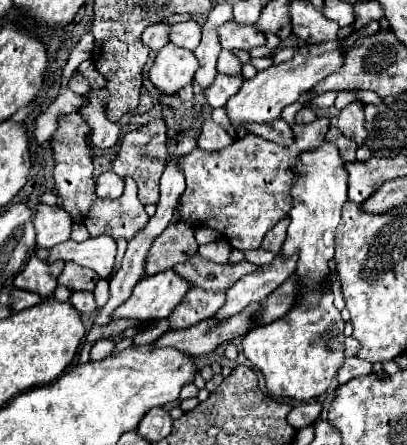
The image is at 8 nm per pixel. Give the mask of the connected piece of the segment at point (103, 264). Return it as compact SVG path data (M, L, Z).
M101 235L95 239L87 239L83 243L67 239L49 251L49 257L45 261L47 263L71 261L71 263L77 263L81 267L89 267L101 279L107 279L111 269L113 269L115 255L117 255L115 239L109 235Z

